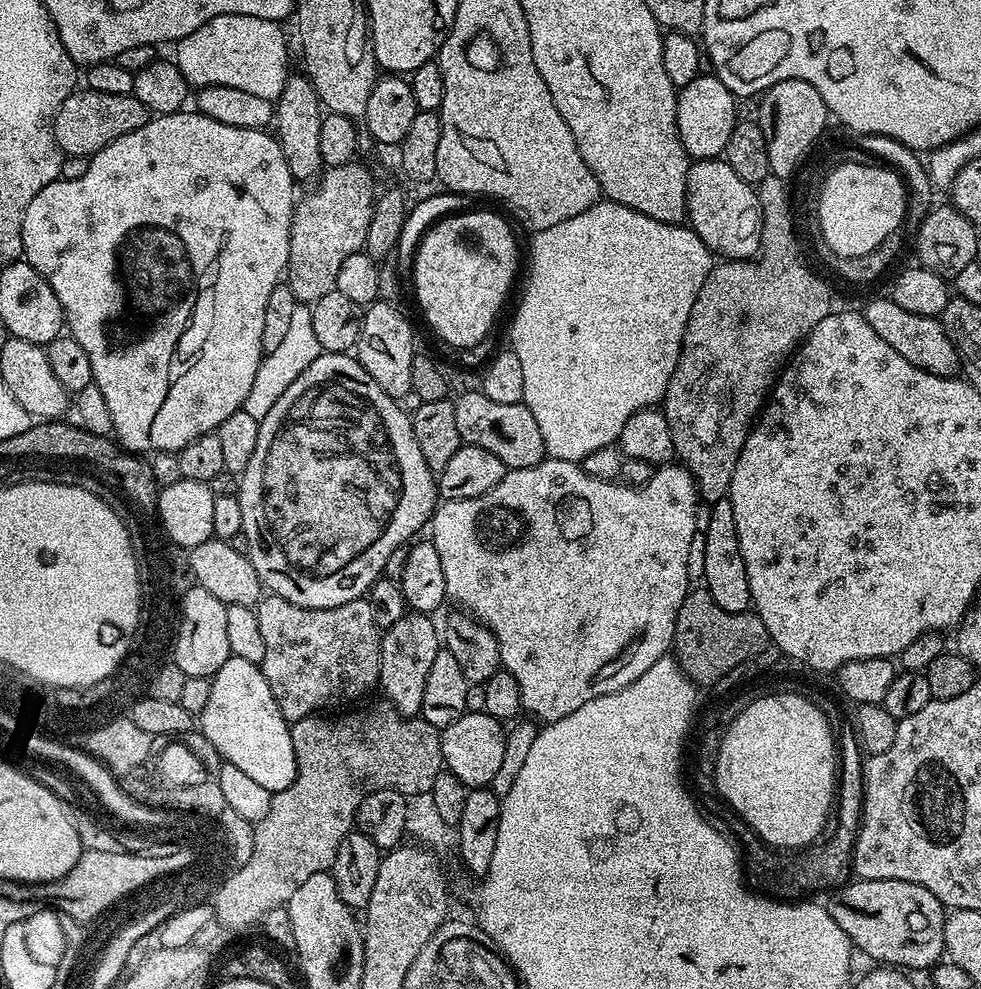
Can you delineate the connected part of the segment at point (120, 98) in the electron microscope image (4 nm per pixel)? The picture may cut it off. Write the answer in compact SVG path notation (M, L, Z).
M77 90L62 102L52 123L54 138L65 157L84 156L90 158L110 142L146 126L150 111L133 94L102 94L91 90Z

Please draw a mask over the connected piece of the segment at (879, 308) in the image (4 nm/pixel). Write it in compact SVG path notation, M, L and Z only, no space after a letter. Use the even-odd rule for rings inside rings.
M890 298L884 300L872 300L865 308L862 315L866 322L870 322L870 330L882 338L882 342L890 342L910 366L918 366L930 374L939 376L956 376L960 372L960 359L958 350L954 350L954 342L946 334L946 330L940 325L939 319L926 314L910 314L910 310L902 310L898 302Z

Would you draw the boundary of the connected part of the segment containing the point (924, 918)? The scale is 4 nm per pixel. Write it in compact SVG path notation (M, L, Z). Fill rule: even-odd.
M853 879L844 885L831 897L830 911L834 922L846 930L846 934L852 940L857 949L860 948L869 956L884 966L895 966L900 970L908 968L925 968L931 970L941 963L945 955L944 950L944 922L946 909L944 904L926 886L918 886L914 882L902 882L901 880L861 880Z

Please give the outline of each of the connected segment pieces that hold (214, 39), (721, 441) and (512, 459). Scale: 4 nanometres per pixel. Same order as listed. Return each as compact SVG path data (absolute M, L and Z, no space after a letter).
M233 12L222 14L218 18L210 18L210 22L198 26L194 34L186 34L186 38L179 40L175 45L174 61L189 85L197 89L221 84L275 101L282 79L282 61L290 54L290 48L284 41L284 32L280 28L283 27L274 20Z
M771 174L758 185L762 206L760 251L751 260L724 260L712 267L706 282L702 282L702 290L698 290L698 298L694 298L678 366L674 366L674 374L670 374L670 382L664 391L662 411L670 426L670 438L674 438L676 456L691 472L699 499L703 503L705 500L708 506L727 497L730 478L734 478L734 466L738 454L742 454L750 425L759 417L782 369L804 337L834 311L827 282L815 276L800 257L788 187L789 181Z
M483 391L462 393L454 400L454 422L458 422L458 434L463 443L490 450L490 454L502 458L509 470L529 468L545 459L546 453L542 433L538 431L538 422L534 422L534 414L530 414L523 402L493 402L491 398L486 398Z

